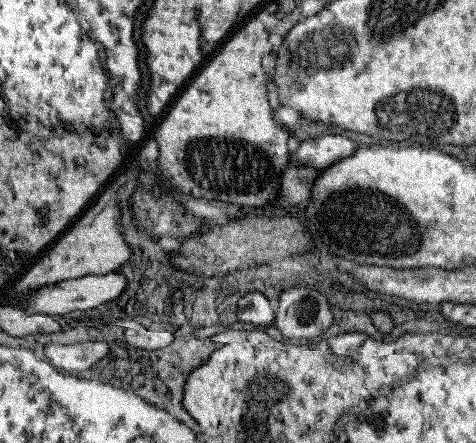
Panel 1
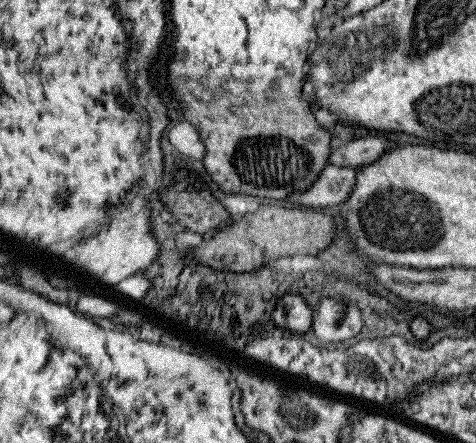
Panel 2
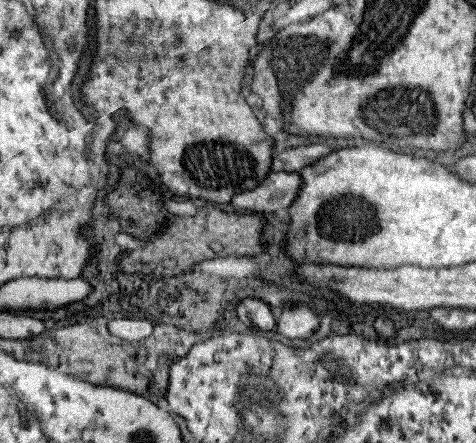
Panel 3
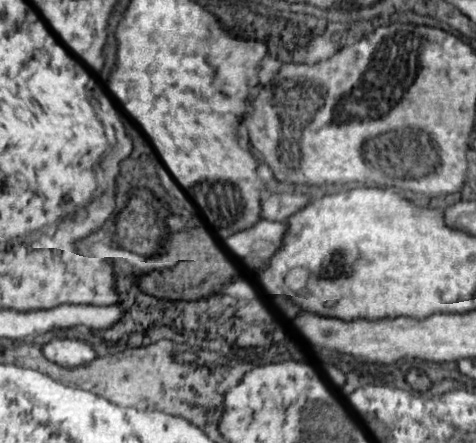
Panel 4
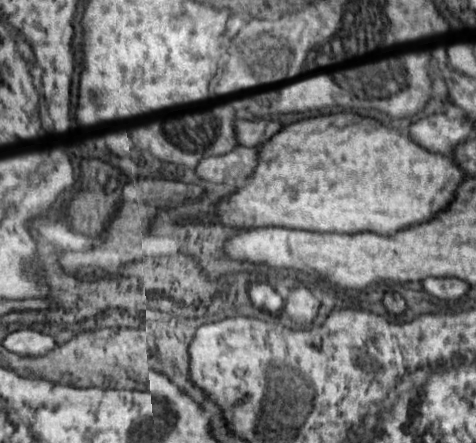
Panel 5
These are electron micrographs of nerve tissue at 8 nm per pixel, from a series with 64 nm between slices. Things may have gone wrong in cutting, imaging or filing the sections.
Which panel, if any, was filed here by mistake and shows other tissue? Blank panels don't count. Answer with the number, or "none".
none

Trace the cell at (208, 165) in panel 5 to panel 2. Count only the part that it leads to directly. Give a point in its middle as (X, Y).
(335, 187)

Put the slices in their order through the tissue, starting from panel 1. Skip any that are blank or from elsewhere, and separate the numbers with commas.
1, 2, 3, 4, 5

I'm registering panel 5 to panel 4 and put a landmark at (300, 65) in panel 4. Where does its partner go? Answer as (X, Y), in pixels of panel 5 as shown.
(271, 20)

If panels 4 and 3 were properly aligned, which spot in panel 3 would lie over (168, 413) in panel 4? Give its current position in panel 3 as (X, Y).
(124, 384)

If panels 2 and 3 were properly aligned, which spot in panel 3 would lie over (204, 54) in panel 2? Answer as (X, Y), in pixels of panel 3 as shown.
(133, 73)

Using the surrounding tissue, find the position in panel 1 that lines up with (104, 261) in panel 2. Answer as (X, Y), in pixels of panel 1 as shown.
(66, 253)

